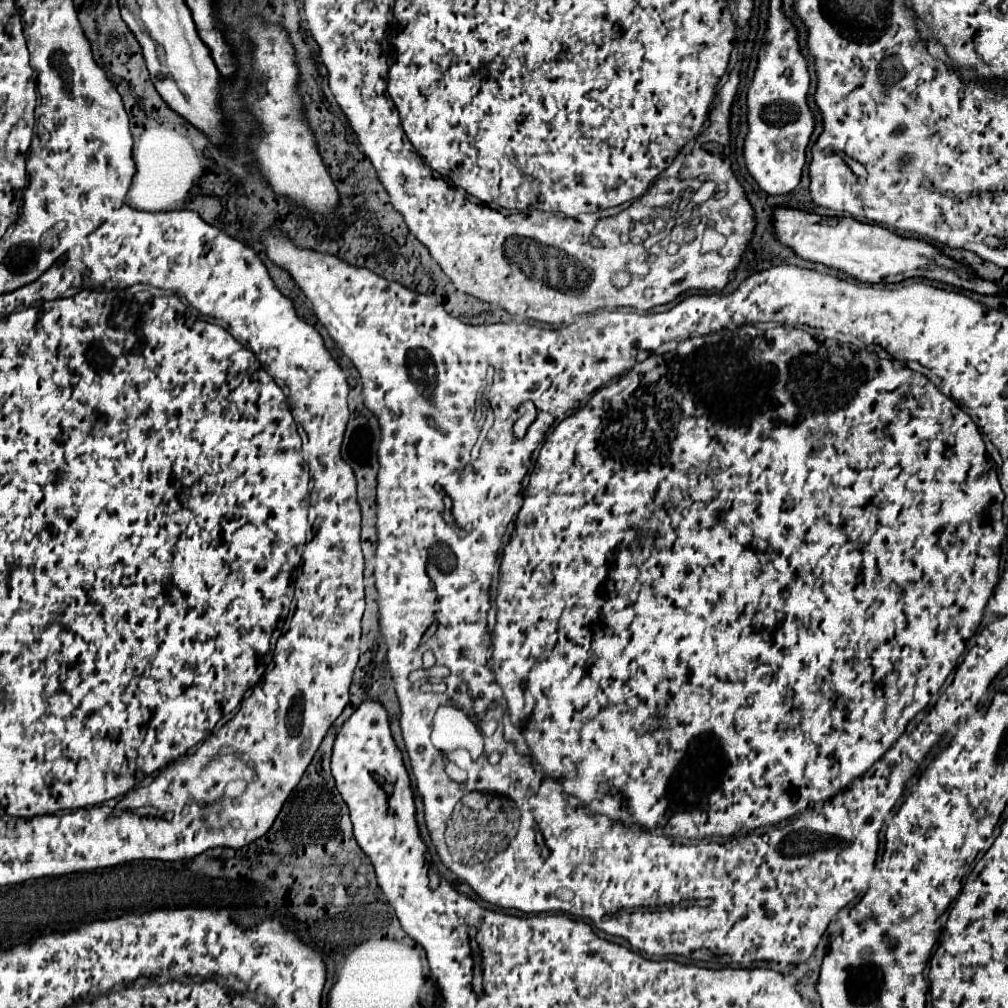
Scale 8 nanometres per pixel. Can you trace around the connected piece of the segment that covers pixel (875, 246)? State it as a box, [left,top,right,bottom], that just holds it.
[774,208,1006,294]

